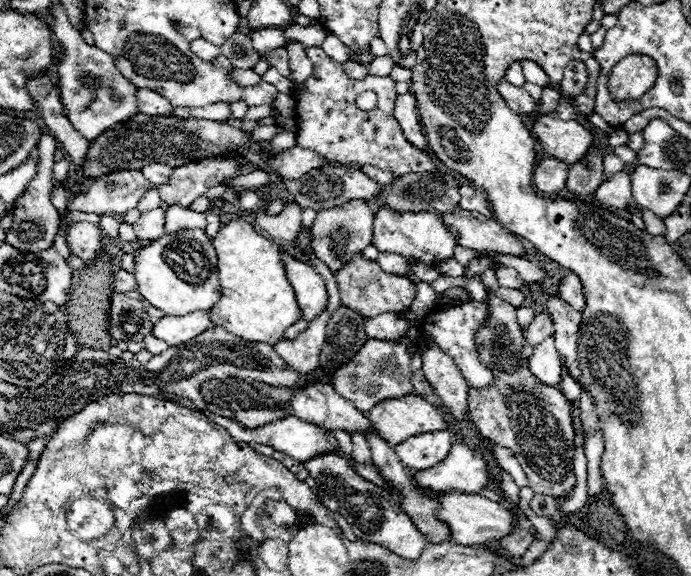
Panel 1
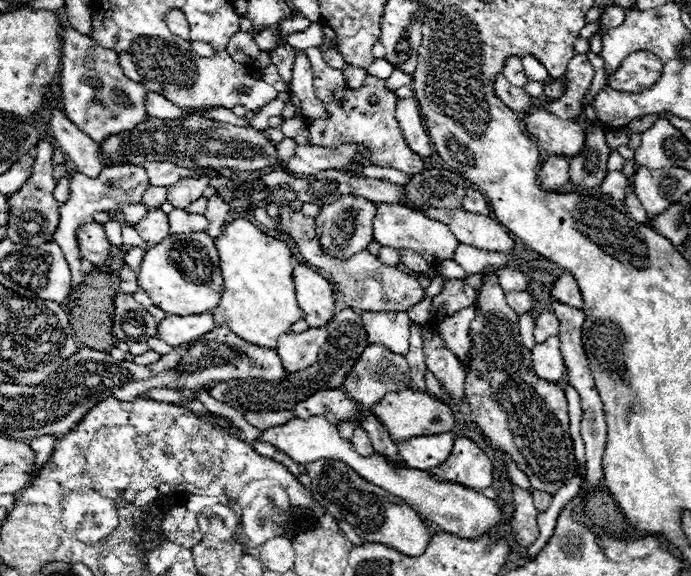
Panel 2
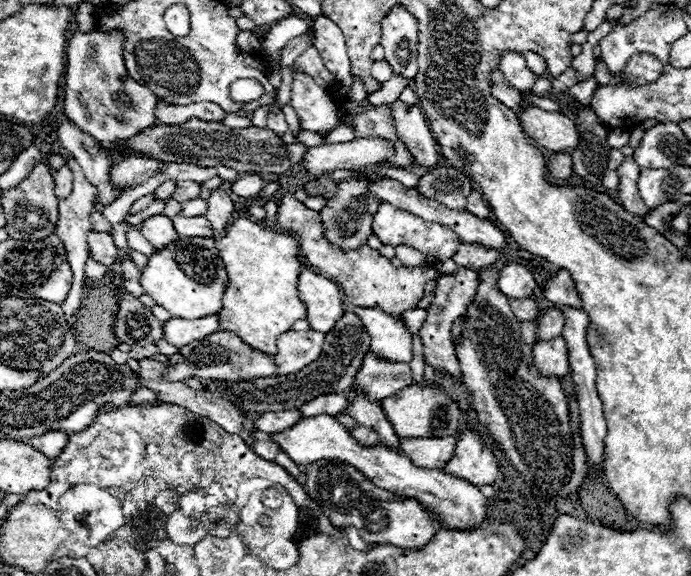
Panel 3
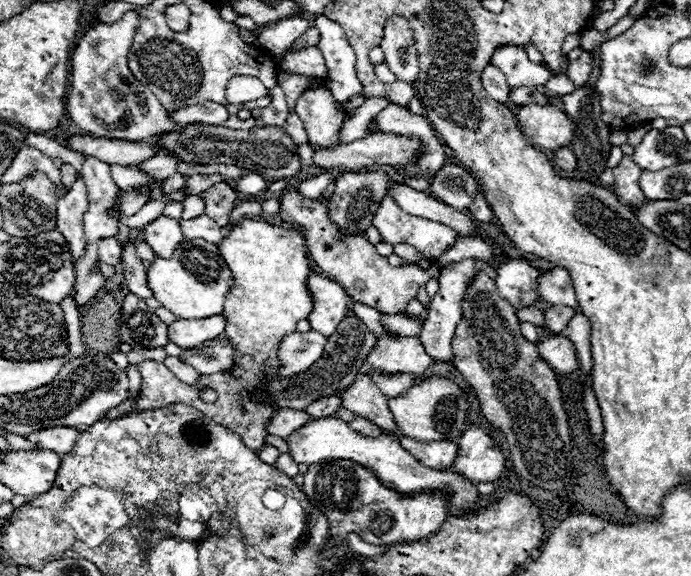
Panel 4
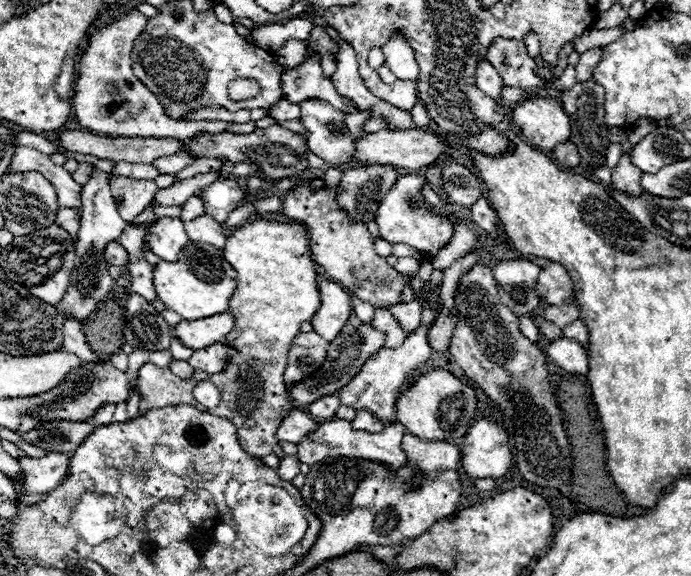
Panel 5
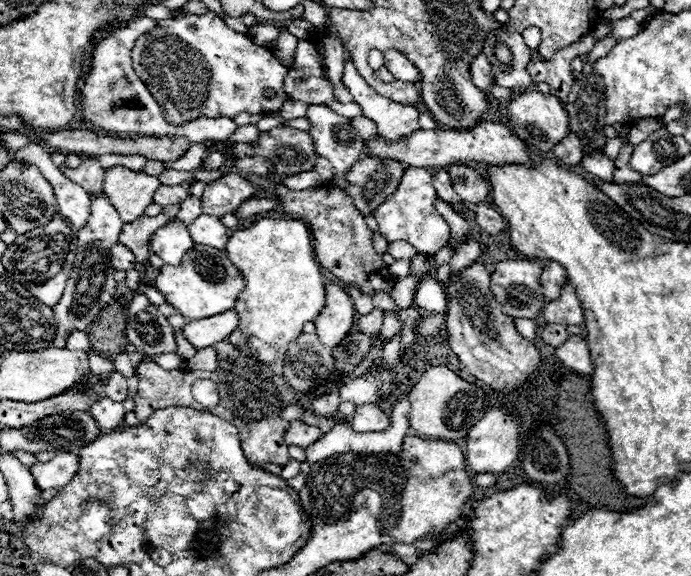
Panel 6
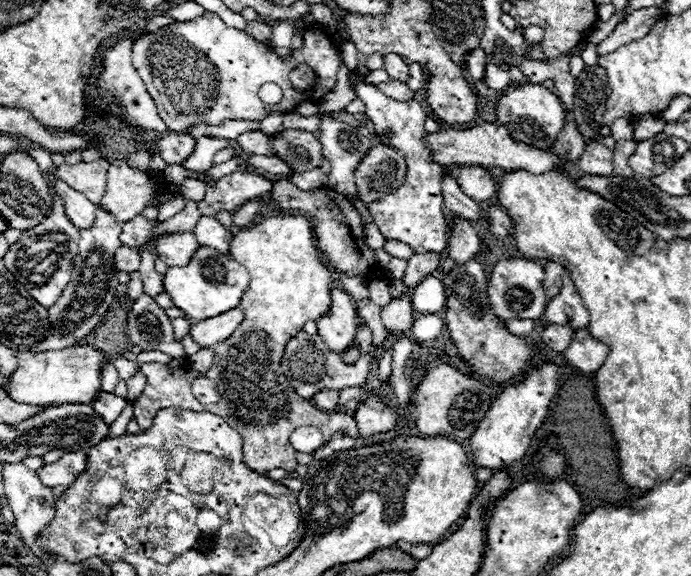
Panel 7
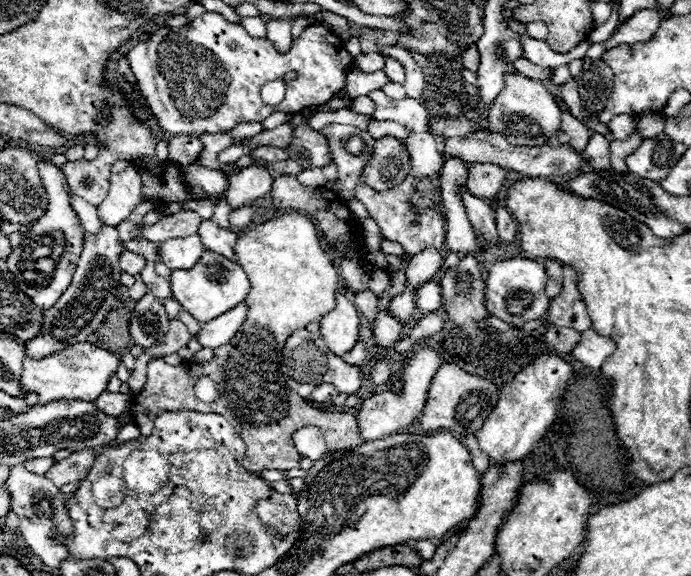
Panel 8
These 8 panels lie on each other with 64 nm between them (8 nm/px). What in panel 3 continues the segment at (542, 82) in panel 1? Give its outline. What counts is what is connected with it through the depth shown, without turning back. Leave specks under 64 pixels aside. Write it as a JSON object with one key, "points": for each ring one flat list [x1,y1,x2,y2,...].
{"points":[[526,52,524,58,526,58,526,66,530,66,530,70,534,70,534,74,538,74,538,78,548,78,550,76,550,74,546,74,546,66,544,66,542,56,538,56,534,52]]}

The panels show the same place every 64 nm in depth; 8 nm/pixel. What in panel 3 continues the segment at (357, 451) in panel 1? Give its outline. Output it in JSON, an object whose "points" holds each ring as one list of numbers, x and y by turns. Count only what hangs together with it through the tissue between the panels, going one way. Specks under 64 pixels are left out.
{"points":[[356,426,356,428,352,430,352,434,354,434,354,438,356,438,356,442,358,442,360,446,374,446,374,444,378,442,376,432,370,430,370,428,366,428,366,426]]}

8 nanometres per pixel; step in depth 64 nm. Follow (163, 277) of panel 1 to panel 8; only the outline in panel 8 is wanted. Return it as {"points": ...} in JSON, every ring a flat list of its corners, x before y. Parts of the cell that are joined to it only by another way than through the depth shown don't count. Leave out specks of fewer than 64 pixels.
{"points":[[204,250,202,258,194,264,194,268,174,270,170,274,170,290,188,314,192,314,198,322,208,322,244,302,250,290,250,280,240,264,230,262,228,258,222,258,220,254,214,254,210,250]]}

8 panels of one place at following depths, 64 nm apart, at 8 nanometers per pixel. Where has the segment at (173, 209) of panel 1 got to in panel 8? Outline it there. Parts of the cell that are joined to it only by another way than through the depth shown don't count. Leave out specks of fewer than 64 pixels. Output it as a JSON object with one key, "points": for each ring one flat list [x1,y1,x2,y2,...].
{"points":[[202,220,202,226,198,228,198,236,202,238,202,244,206,246,206,250,212,250,212,252,236,262,236,256,234,256,236,234,234,232,220,228,212,220]]}

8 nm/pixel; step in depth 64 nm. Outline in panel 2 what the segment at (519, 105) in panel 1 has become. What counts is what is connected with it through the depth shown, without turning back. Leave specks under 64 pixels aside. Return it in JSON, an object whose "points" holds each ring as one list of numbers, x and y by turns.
{"points":[[498,74,496,82,494,82,494,90,496,90,498,98,500,98,510,110,514,110,516,114,528,112,528,110,532,108,532,98,524,92,524,88,512,86,502,74]]}

